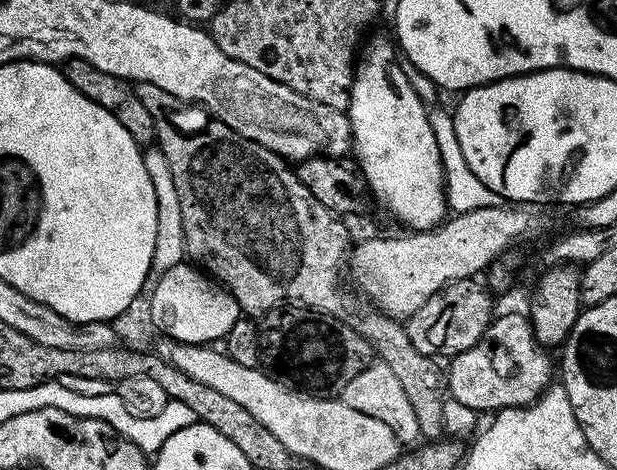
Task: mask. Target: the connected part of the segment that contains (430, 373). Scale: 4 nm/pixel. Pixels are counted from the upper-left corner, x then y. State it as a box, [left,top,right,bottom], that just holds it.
[356,313,448,441]

